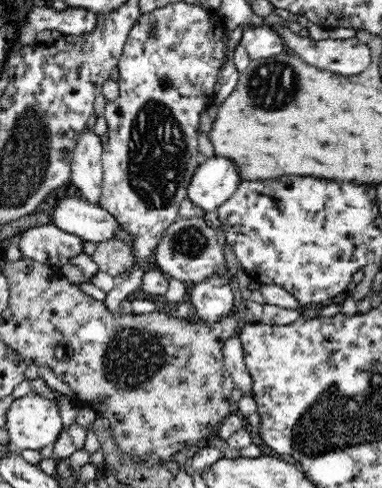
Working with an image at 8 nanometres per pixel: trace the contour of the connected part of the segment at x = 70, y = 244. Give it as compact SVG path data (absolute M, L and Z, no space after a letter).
M49 223L23 232L18 248L25 258L60 270L71 258L83 253L83 242L79 236Z

